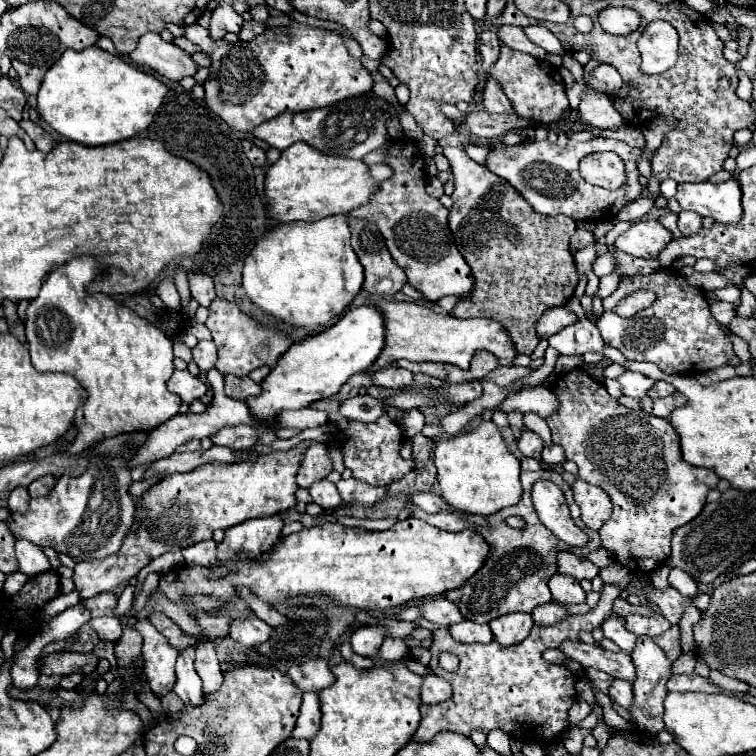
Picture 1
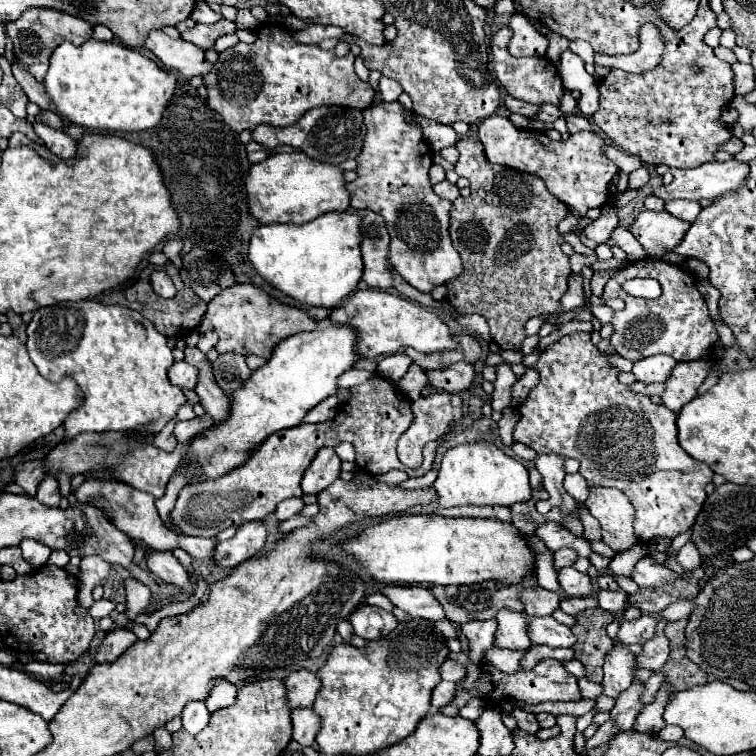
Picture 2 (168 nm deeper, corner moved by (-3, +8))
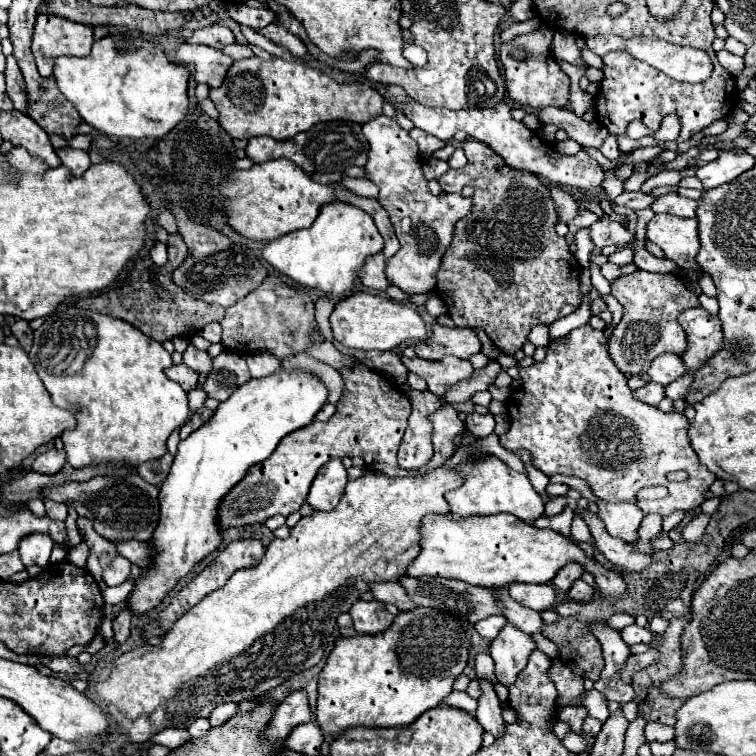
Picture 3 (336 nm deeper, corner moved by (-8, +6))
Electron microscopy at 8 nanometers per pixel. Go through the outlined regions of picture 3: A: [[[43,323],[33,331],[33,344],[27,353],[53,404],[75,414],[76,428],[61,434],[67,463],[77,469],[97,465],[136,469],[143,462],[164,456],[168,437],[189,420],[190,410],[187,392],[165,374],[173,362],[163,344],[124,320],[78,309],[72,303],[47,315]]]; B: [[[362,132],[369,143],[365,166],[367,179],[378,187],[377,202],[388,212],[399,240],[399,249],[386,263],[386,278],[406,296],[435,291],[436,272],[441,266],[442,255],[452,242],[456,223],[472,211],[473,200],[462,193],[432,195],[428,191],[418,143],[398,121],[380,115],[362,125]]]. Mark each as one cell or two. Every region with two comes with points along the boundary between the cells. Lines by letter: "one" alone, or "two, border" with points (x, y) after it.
A: one
B: one

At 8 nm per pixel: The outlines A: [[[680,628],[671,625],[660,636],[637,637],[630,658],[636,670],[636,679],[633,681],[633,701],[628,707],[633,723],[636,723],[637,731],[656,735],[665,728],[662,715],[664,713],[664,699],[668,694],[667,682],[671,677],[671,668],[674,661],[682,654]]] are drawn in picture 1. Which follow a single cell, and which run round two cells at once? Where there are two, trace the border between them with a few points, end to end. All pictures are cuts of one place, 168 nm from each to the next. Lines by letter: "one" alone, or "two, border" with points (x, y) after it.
A: two, border (653, 637), (653, 641), (672, 663)

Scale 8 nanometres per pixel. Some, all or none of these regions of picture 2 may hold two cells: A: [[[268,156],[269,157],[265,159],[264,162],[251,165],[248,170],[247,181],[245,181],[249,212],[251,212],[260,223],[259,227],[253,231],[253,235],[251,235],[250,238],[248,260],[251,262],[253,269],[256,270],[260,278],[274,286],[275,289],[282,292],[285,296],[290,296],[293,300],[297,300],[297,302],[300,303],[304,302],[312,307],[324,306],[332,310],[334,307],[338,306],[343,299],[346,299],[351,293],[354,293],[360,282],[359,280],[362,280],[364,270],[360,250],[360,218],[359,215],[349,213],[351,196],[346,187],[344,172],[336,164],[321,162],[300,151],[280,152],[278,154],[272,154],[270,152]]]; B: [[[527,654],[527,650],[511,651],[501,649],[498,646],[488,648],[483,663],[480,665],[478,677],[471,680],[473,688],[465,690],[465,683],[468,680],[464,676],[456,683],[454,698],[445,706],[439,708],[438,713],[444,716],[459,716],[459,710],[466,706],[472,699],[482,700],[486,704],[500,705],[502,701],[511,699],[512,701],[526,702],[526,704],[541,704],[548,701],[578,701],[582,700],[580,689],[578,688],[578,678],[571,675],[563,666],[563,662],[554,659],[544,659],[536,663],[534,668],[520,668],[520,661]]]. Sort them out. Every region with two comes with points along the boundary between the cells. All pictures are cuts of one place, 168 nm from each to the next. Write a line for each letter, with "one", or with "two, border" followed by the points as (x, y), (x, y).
A: two, border (348, 210), (329, 211), (303, 223), (273, 222), (260, 225)
B: two, border (483, 662), (490, 662), (507, 673), (516, 671), (519, 666)

